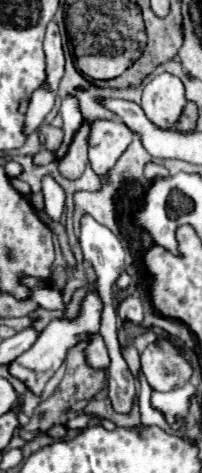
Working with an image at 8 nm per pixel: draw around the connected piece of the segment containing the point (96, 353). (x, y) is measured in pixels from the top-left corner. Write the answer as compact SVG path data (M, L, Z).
M94 336L94 338L92 338L92 342L88 344L88 350L86 350L86 352L88 352L88 364L90 364L90 366L94 366L94 368L98 368L98 360L100 360L100 362L104 362L102 366L106 366L106 364L108 364L106 348L104 348L104 346L100 346L100 348L98 348L98 340L102 340L102 338L100 338L100 336Z

